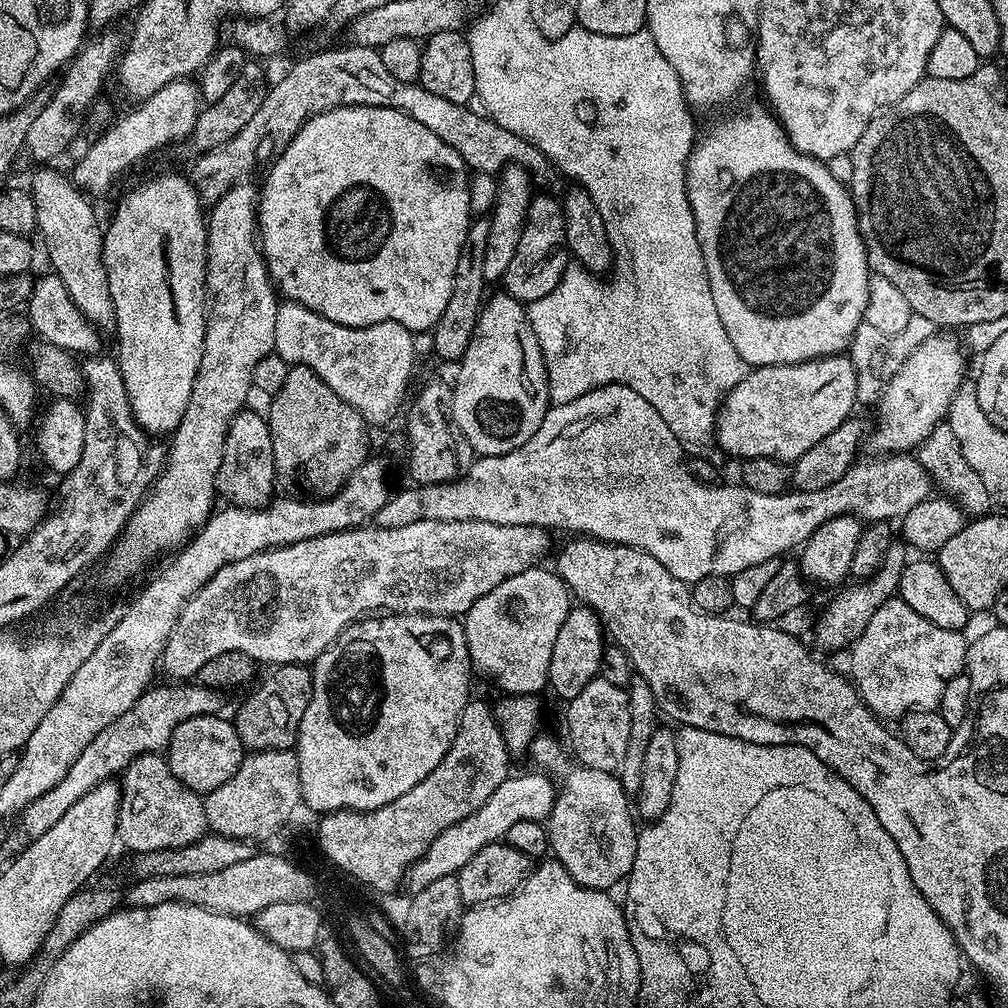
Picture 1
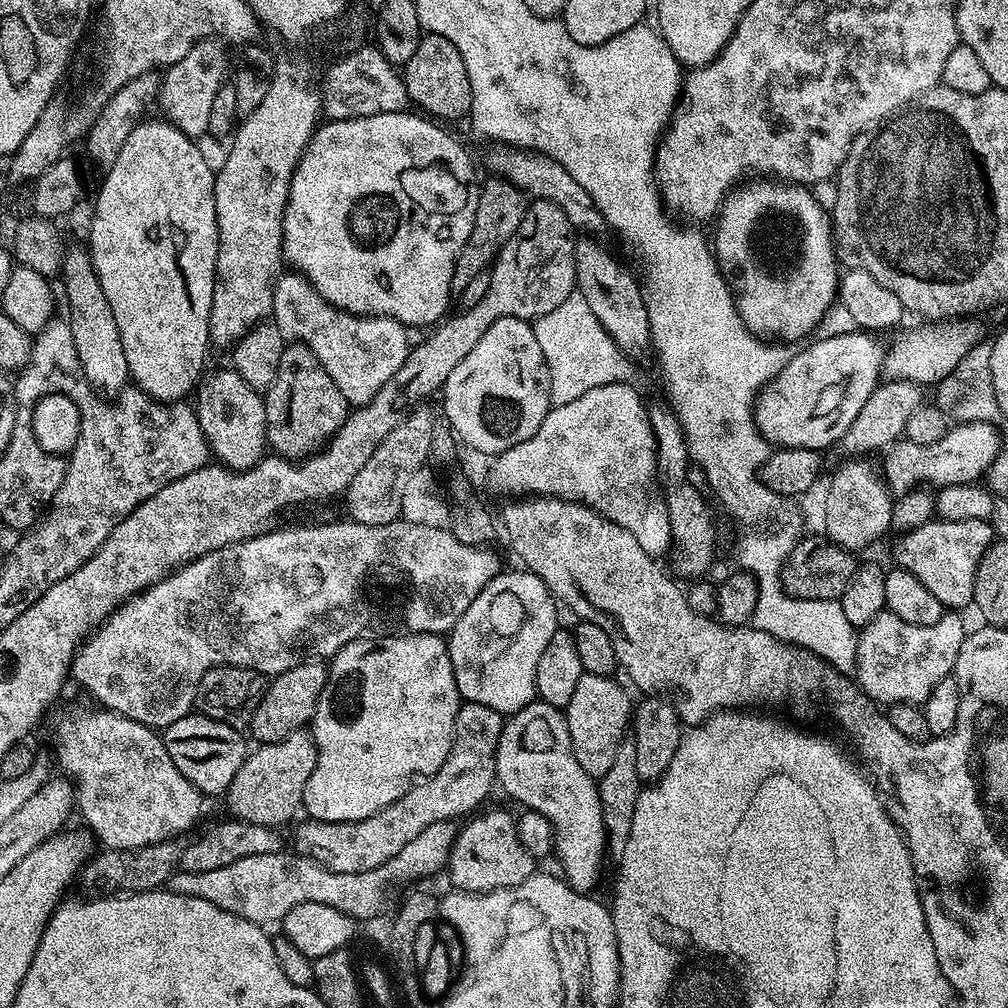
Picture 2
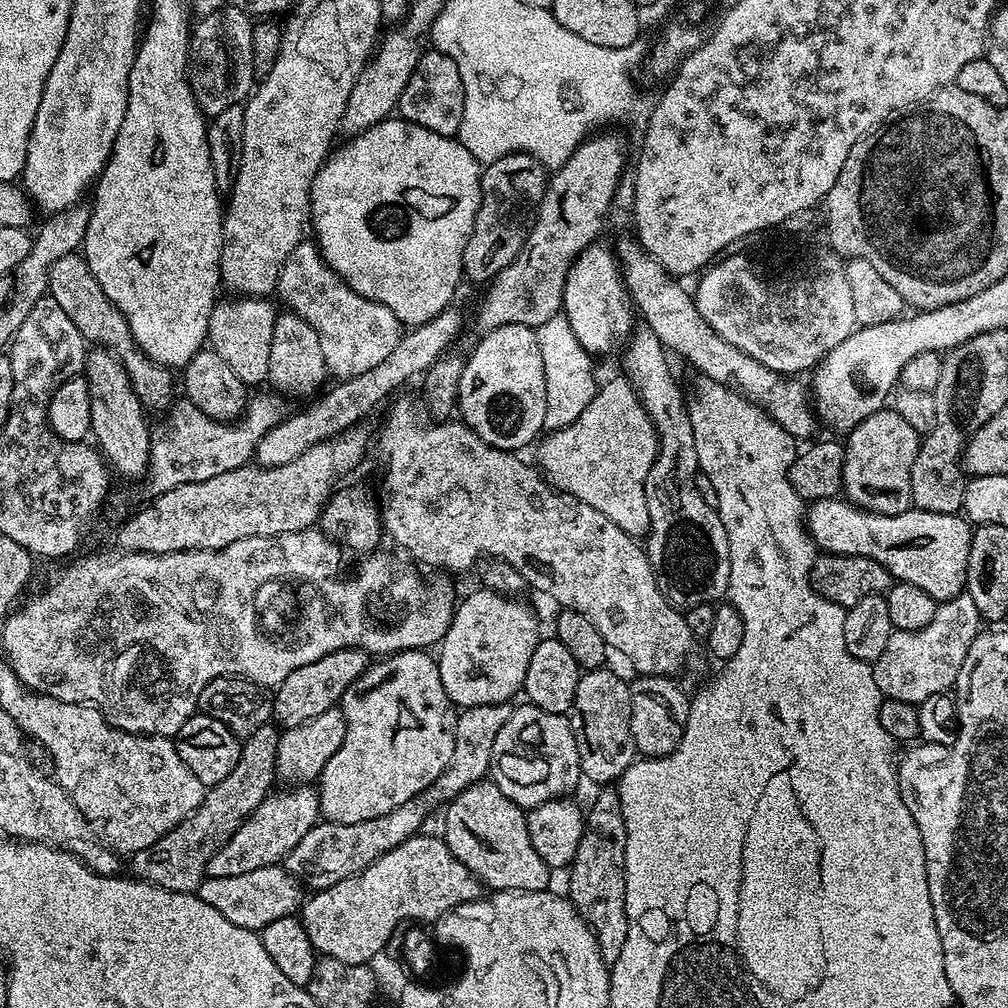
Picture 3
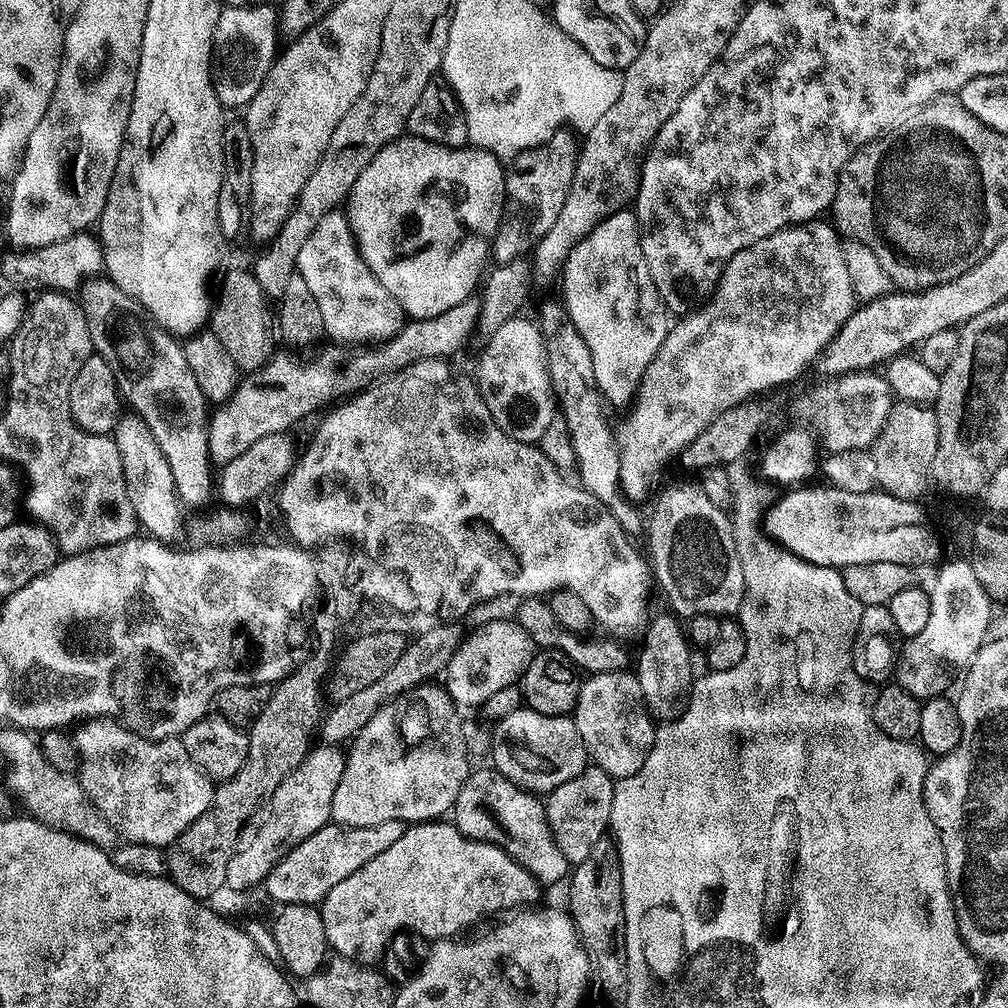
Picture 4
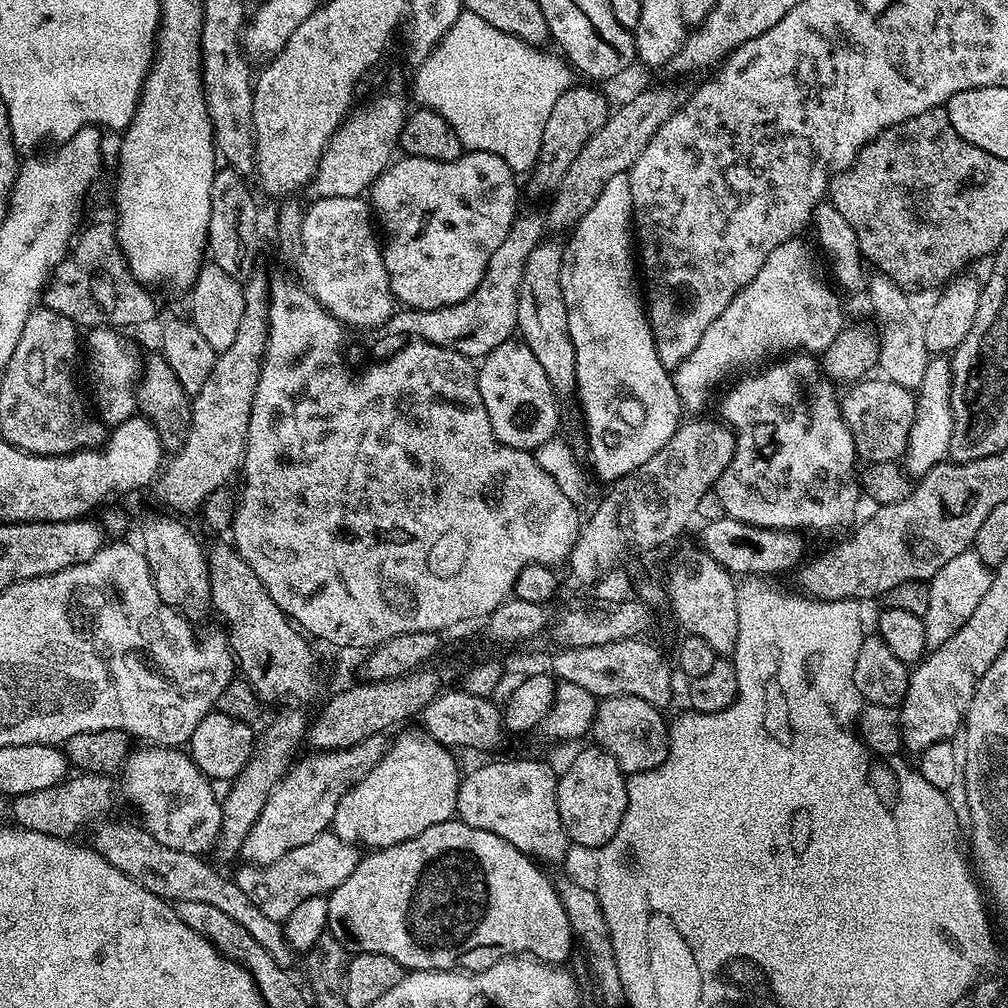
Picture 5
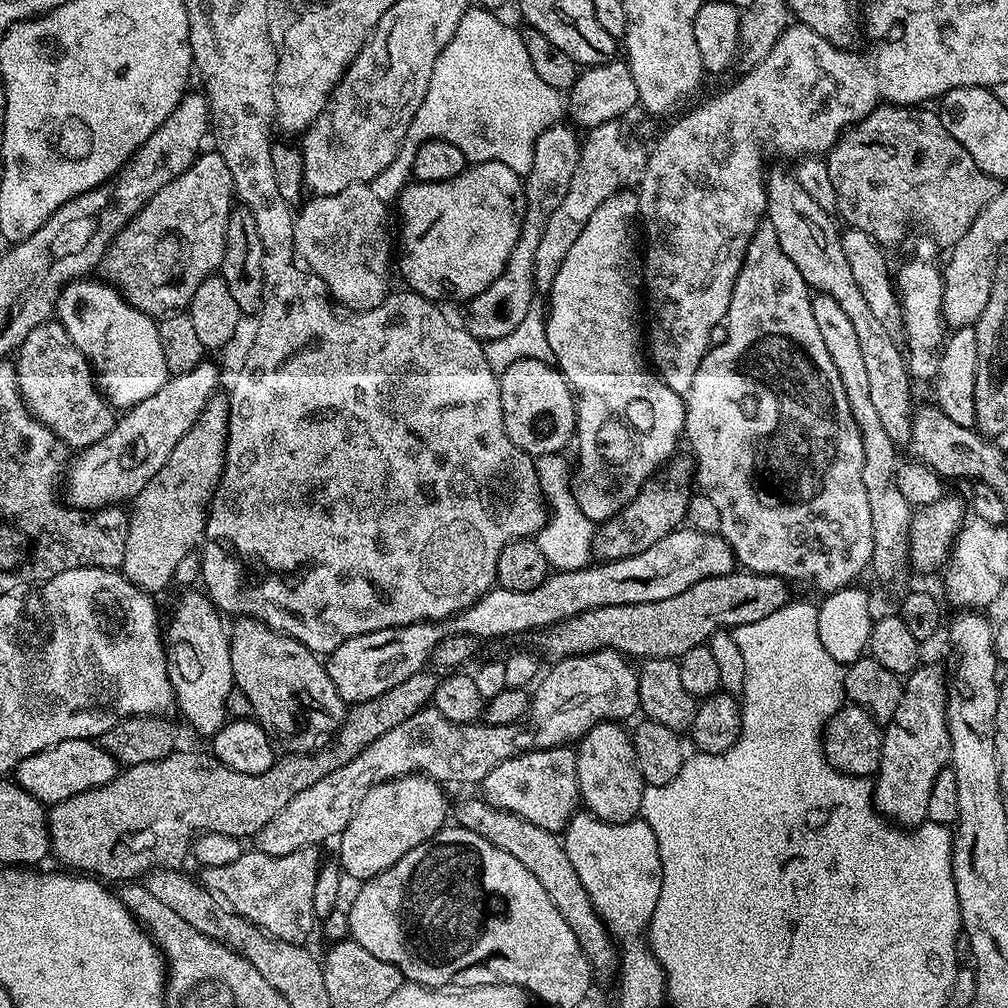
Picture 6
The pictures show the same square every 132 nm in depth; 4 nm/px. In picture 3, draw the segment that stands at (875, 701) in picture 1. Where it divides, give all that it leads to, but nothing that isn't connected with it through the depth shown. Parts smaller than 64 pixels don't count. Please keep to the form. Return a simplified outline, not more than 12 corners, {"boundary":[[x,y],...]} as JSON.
{"boundary":[[943,601],[922,630],[893,631],[871,665],[889,700],[949,691],[982,617]]}

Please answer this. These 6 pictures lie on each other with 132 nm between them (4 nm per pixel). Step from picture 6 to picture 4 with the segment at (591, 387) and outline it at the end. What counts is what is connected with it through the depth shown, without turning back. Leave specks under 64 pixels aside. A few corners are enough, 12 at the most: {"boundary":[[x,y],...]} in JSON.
{"boundary":[[635,215],[595,224],[562,305],[607,403],[631,405],[666,335]]}

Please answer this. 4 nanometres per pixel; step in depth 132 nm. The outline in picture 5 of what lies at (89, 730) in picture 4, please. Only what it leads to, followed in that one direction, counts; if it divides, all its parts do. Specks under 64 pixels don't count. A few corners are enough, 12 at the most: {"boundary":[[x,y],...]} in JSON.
{"boundary":[[176,746],[122,767],[139,823],[162,846],[215,849],[222,800]]}

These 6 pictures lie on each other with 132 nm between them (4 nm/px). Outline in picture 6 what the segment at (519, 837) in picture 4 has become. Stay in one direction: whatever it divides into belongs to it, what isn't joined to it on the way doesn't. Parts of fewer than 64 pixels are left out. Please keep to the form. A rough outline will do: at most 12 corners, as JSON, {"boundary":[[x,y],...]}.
{"boundary":[[576,749],[510,758],[483,799],[563,833],[581,803]]}

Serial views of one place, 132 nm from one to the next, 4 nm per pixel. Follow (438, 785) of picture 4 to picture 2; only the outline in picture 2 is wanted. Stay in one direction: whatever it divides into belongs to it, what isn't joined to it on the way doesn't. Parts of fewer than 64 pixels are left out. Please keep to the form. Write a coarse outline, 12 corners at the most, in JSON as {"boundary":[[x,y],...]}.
{"boundary":[[447,639],[327,665],[311,819],[370,818],[437,772],[462,697]]}

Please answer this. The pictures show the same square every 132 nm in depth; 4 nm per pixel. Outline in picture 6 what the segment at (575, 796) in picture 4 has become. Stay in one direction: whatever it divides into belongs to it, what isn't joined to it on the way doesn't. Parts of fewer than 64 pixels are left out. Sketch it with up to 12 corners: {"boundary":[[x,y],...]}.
{"boundary":[[599,724],[575,745],[583,807],[602,822],[640,816],[632,737]]}

